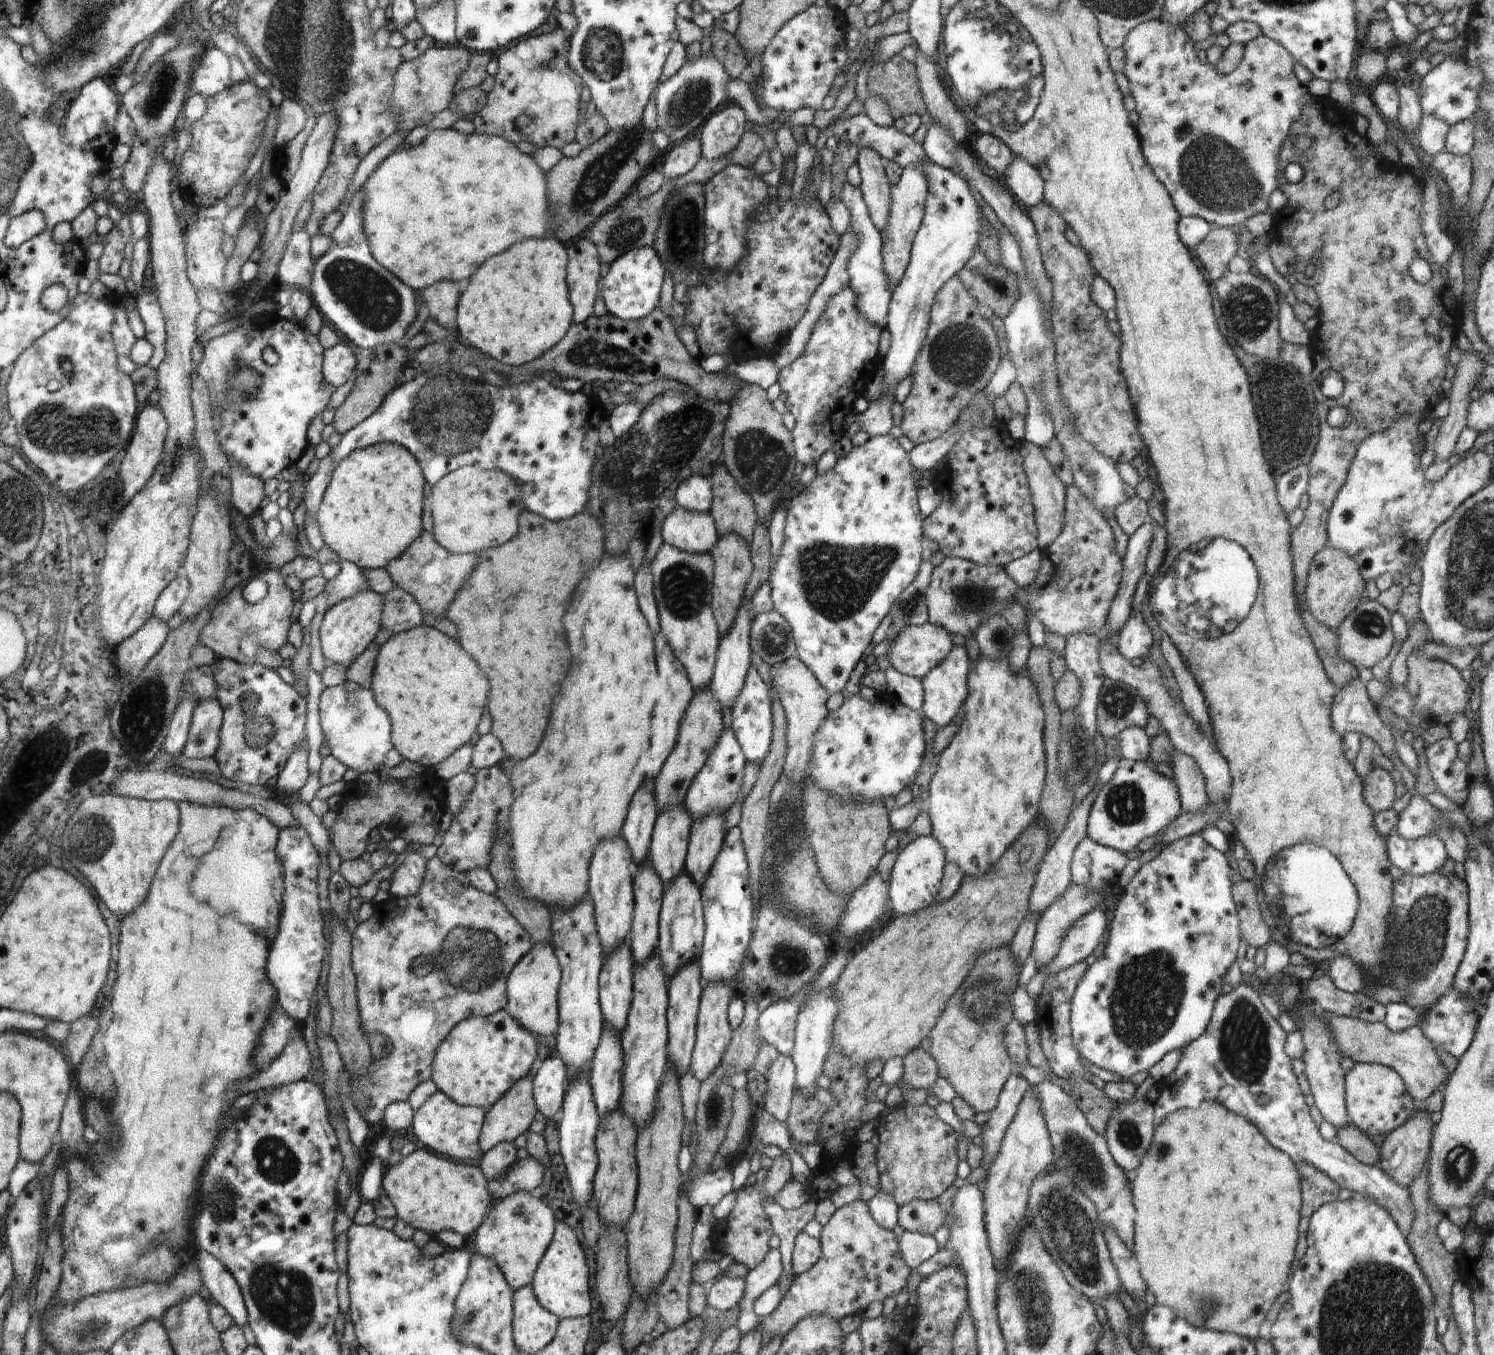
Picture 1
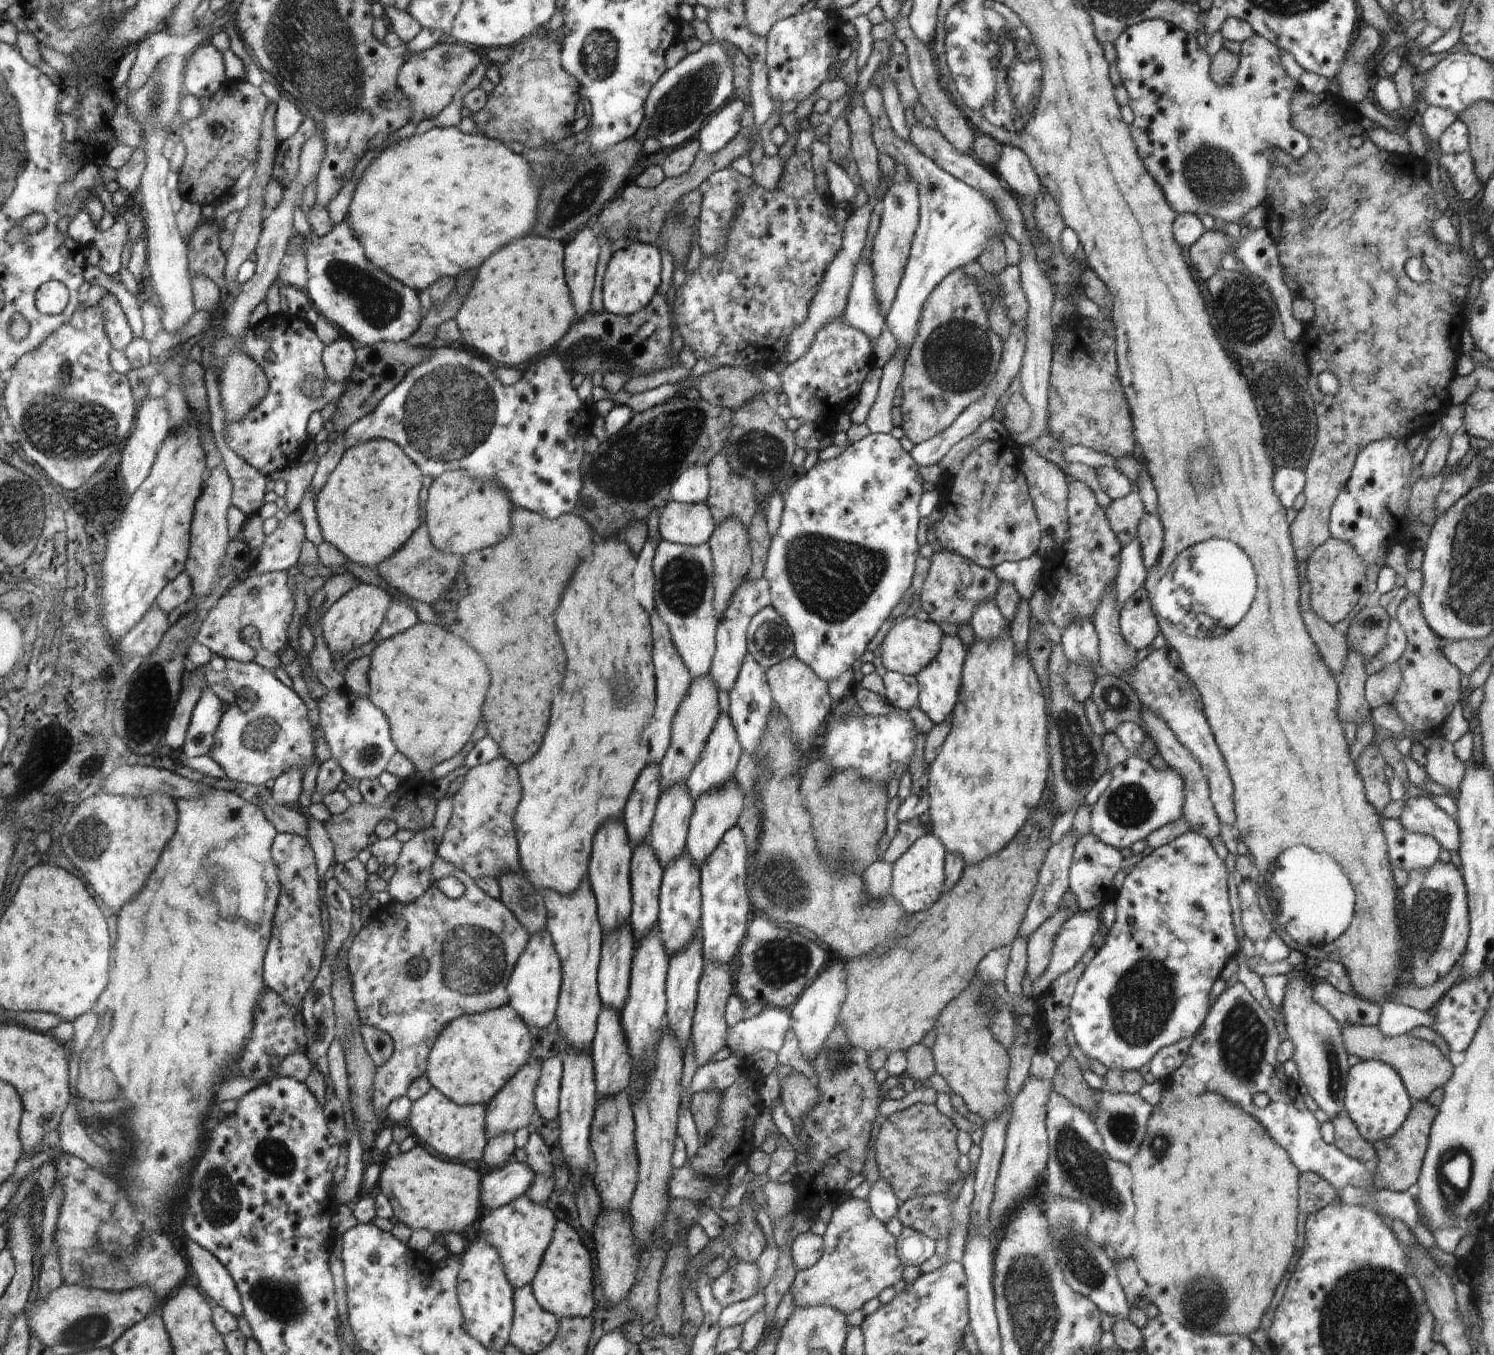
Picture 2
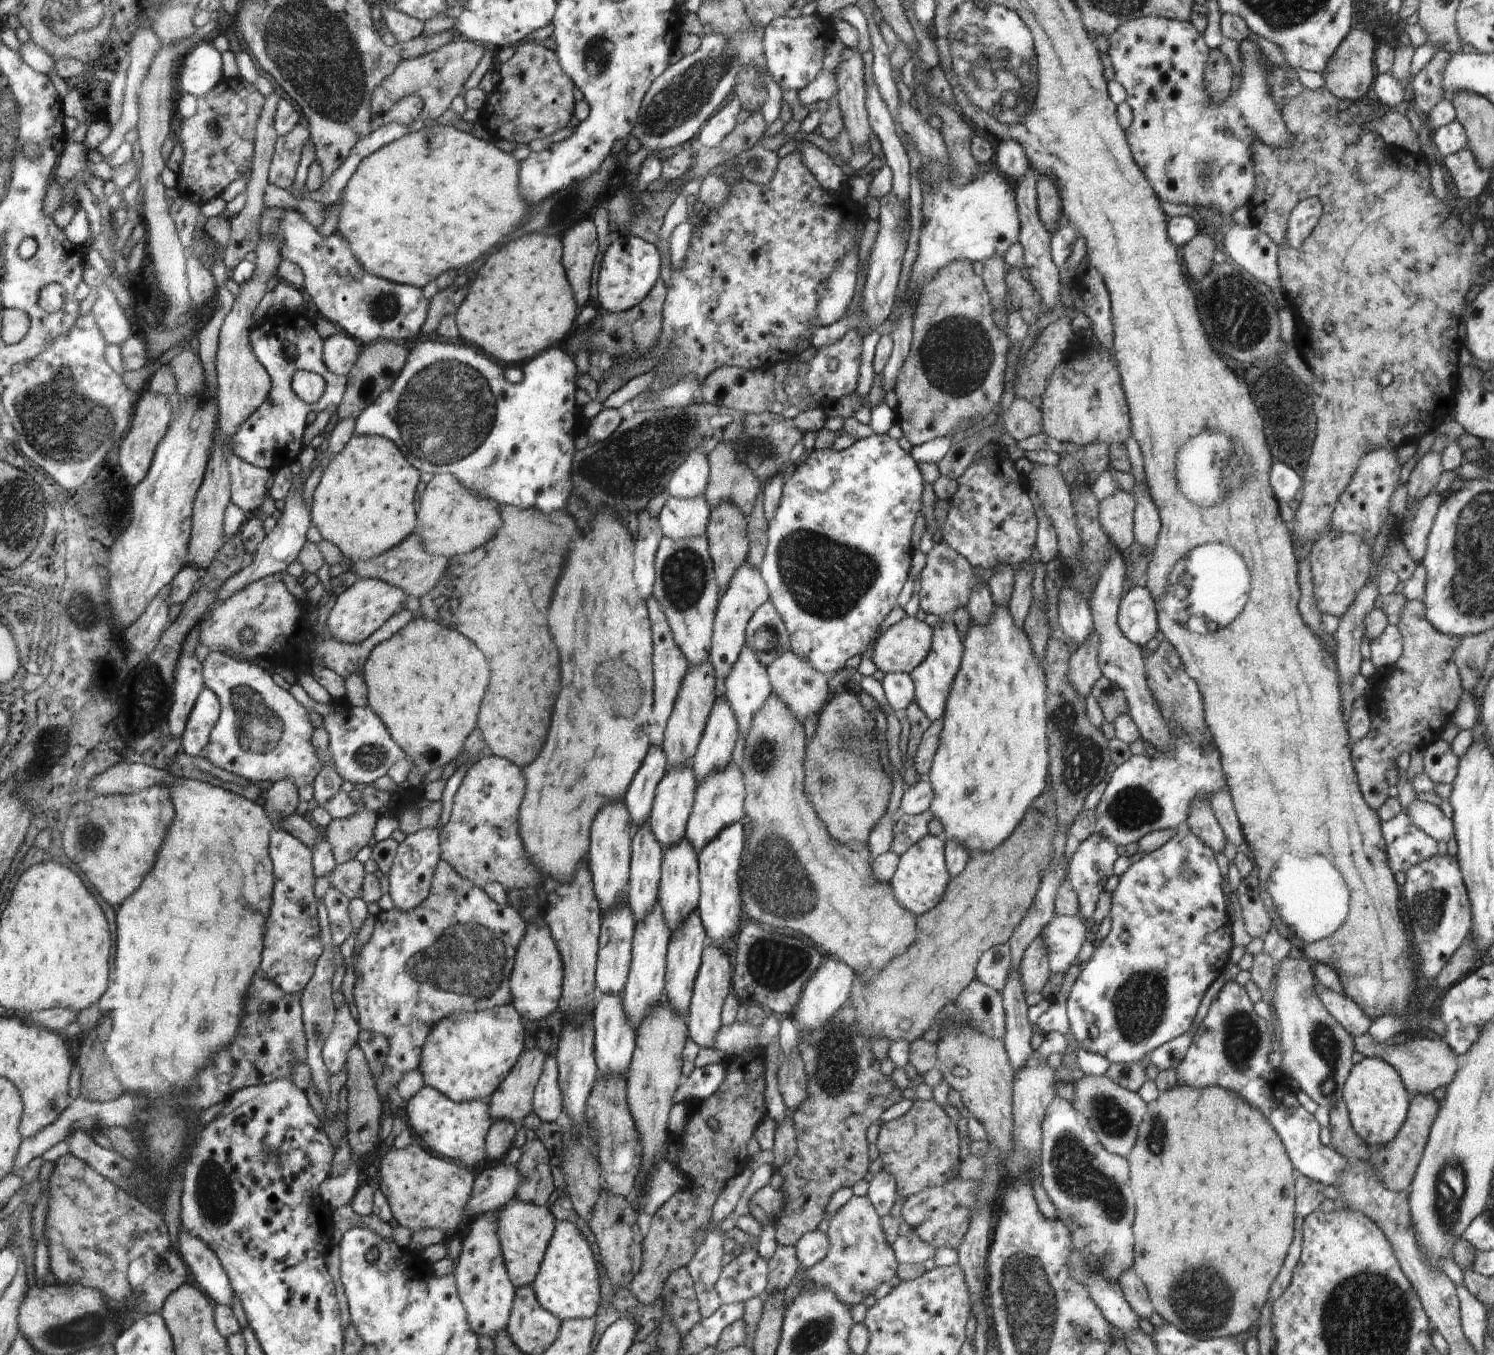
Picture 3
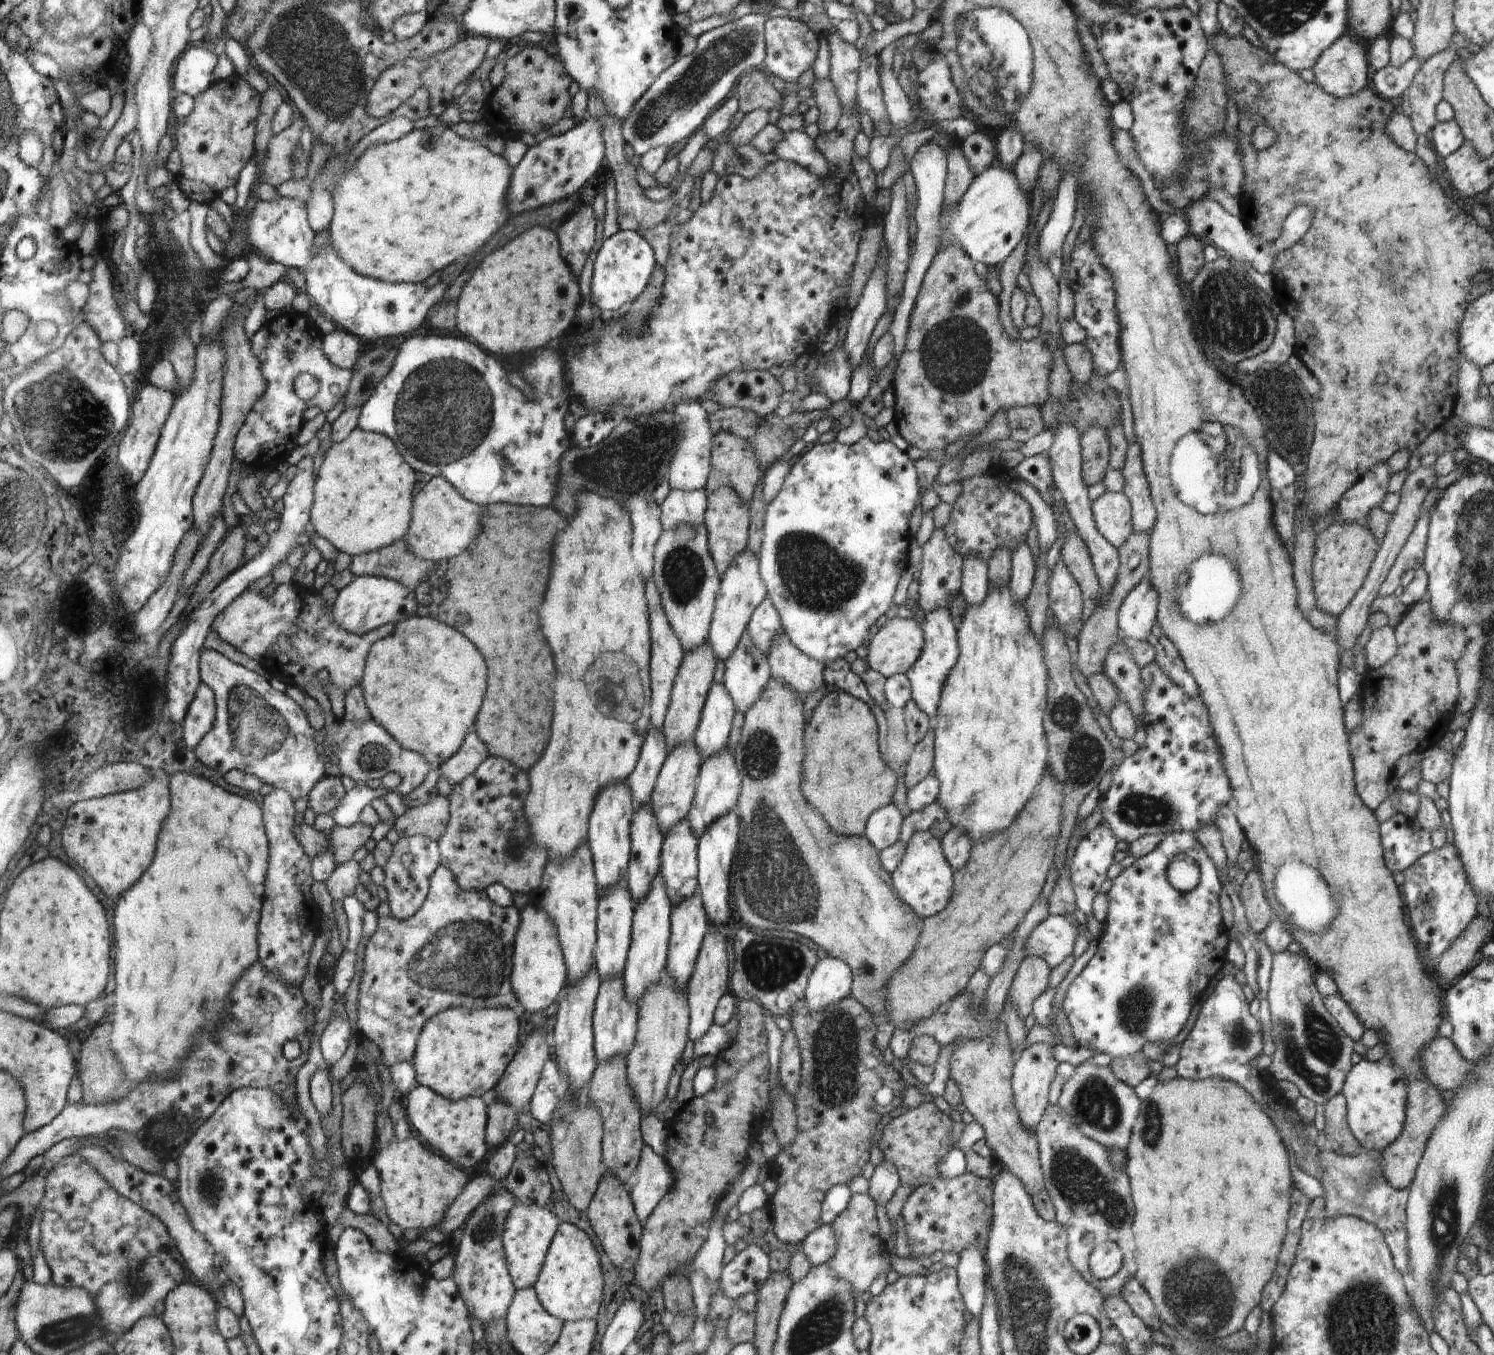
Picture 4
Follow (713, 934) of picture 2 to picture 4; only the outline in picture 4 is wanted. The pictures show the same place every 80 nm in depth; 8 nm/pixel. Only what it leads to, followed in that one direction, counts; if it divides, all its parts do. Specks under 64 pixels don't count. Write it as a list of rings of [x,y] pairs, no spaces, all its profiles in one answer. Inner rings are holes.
[[[736,809],[728,811],[726,815],[707,828],[698,838],[698,895],[705,904],[708,916],[715,927],[721,927],[730,916],[728,908],[728,876],[737,851],[737,842],[740,832],[740,819]]]

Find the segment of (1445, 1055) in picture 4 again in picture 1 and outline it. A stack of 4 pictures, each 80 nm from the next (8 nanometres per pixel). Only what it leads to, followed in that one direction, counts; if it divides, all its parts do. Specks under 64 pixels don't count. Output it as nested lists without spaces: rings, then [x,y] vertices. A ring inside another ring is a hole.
[[[1325,1013],[1337,1042],[1340,1054],[1352,1058],[1355,1063],[1378,1063],[1393,1068],[1403,1080],[1406,1091],[1414,1102],[1428,1098],[1449,1076],[1438,1059],[1435,1046],[1424,1036],[1420,1027],[1402,1032],[1392,1032],[1383,1022],[1369,1023],[1350,1017],[1339,1017]]]

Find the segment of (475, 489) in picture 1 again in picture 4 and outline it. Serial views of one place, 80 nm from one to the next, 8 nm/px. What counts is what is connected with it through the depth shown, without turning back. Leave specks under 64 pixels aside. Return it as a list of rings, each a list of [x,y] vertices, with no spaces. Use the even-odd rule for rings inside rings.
[[[432,477],[415,498],[411,530],[404,538],[410,552],[418,558],[435,563],[458,556],[481,533],[484,507],[466,500],[445,478]]]

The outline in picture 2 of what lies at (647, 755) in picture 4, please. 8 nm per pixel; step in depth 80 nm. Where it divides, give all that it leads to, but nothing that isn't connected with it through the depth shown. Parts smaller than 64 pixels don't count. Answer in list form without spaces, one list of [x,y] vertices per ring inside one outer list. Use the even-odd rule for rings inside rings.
[[[648,764],[640,772],[632,794],[628,796],[622,818],[628,836],[631,836],[631,840],[636,846],[649,837],[660,794],[659,764],[656,766]]]

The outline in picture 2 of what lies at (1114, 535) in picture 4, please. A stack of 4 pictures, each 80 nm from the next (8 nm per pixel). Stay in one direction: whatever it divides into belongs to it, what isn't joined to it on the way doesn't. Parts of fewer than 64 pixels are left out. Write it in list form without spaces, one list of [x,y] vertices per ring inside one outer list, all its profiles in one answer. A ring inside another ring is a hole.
[[[1130,492],[1124,498],[1110,502],[1106,514],[1121,546],[1137,538],[1138,524],[1144,513],[1145,507],[1138,492]]]

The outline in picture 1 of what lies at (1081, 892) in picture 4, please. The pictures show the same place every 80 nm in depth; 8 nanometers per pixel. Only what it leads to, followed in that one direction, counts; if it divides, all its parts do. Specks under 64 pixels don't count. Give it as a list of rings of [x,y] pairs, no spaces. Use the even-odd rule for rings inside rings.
[[[1086,835],[1073,852],[1072,884],[1104,897],[1102,902],[1110,902],[1120,888],[1118,876],[1128,860],[1123,852],[1102,846]]]

